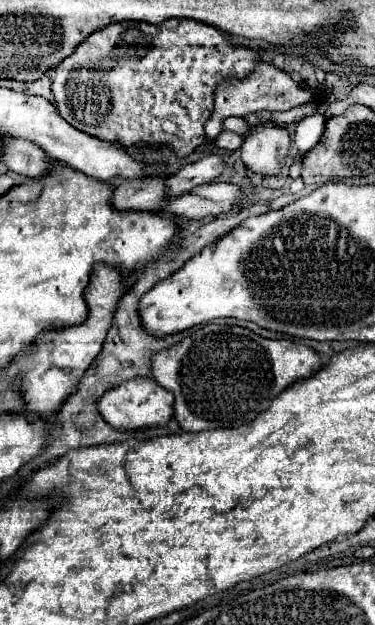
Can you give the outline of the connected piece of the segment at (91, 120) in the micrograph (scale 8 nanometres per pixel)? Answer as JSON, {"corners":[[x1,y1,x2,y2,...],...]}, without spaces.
{"corners":[[165,19,161,25,151,25,151,23,135,23,135,21,123,21,123,23,115,23,115,25,107,25,105,29,101,31,95,31,93,35,89,35,75,51,73,55,69,55,57,69,55,69,55,81,51,85,51,91,53,91,53,97,55,97,55,103,57,103,57,109,61,113,61,117,73,125,75,129,91,135,91,137,97,137,97,139,105,139,105,141,113,141,113,143,119,143,123,147,133,147,137,143,149,143,149,145,155,145,155,143,161,143,161,145,167,145,175,151,177,157,185,157,185,155,191,155,195,151,195,147,199,147,203,141,205,141,205,133,203,133,203,127,205,123,209,121,211,113,213,113,213,101,215,101,215,91,217,87,225,81,225,79,243,79,247,77,249,73,255,71,255,63,259,61,261,57,249,49,249,47,243,47,243,45,237,45,233,41,229,41,217,27,213,25,207,25,207,23,201,23,201,21,195,21,195,19]]}

